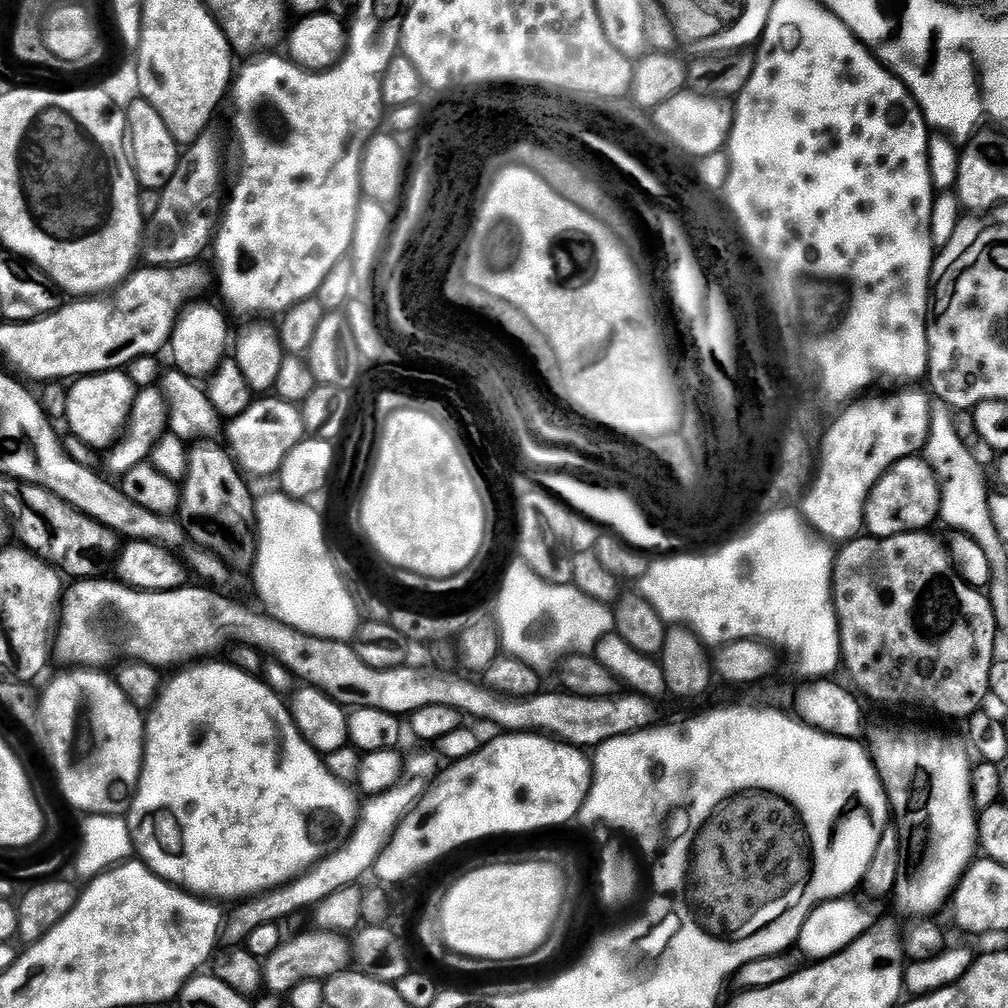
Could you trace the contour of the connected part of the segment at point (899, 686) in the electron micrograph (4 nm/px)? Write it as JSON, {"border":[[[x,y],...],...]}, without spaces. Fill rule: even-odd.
{"border":[[[921,530],[918,532],[907,532],[906,534],[898,534],[890,538],[880,538],[879,536],[869,536],[867,534],[861,535],[855,540],[849,540],[843,545],[844,548],[835,553],[834,563],[832,565],[832,598],[836,601],[836,617],[840,623],[840,654],[842,657],[842,668],[848,671],[848,676],[857,684],[855,687],[858,689],[861,697],[869,696],[876,704],[917,704],[920,708],[929,708],[932,712],[941,712],[944,716],[963,716],[963,718],[972,717],[974,713],[982,708],[984,703],[990,696],[990,670],[994,661],[997,659],[996,653],[996,640],[998,641],[998,629],[996,627],[996,619],[994,618],[994,610],[992,609],[992,601],[987,595],[979,588],[971,588],[963,578],[960,577],[959,572],[952,567],[952,557],[943,543],[940,544],[932,537],[933,533],[928,530]]]}

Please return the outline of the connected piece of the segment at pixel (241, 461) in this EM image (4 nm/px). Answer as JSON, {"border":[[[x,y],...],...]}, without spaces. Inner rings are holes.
{"border":[[[275,394],[253,399],[252,404],[245,412],[231,417],[229,424],[232,425],[229,428],[227,425],[226,428],[229,444],[227,447],[237,465],[249,477],[275,477],[279,473],[286,454],[290,454],[290,450],[294,450],[294,446],[298,446],[306,436],[303,411],[297,405],[286,402]]]}

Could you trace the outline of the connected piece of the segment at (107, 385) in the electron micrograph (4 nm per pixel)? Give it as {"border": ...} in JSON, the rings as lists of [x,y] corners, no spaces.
{"border":[[[127,371],[98,372],[94,376],[79,377],[68,392],[68,424],[71,435],[95,450],[111,449],[120,439],[132,413],[132,401],[136,399],[137,389]]]}

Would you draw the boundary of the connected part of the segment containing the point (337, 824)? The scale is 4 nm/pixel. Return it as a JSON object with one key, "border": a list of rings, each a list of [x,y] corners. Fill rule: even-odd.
{"border":[[[200,662],[177,671],[175,673],[177,676],[169,684],[167,681],[163,685],[160,695],[156,697],[156,703],[147,713],[144,768],[140,771],[140,782],[136,786],[136,795],[132,797],[126,819],[135,855],[153,874],[201,898],[211,898],[216,902],[221,902],[220,900],[240,902],[245,898],[258,896],[262,892],[270,892],[274,888],[289,884],[314,867],[319,860],[324,859],[330,849],[339,848],[356,827],[358,800],[356,804],[357,793],[349,785],[338,782],[338,778],[330,774],[330,770],[324,765],[324,756],[304,741],[304,736],[292,720],[289,705],[269,688],[260,676],[251,676],[230,662],[212,663],[216,662]]]}

